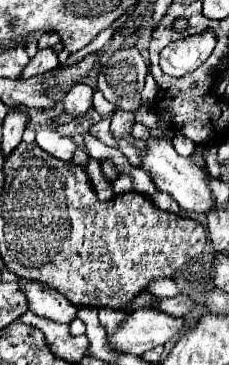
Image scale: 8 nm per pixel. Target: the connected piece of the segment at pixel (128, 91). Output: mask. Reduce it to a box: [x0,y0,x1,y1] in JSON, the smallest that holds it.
[98,47,148,111]

